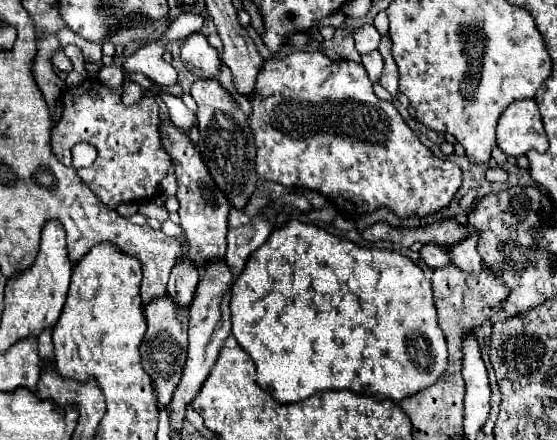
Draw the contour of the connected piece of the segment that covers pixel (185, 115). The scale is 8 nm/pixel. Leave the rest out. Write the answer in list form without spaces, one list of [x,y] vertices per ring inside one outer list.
[[[165,91],[160,92],[159,95],[160,98],[166,102],[168,110],[170,110],[170,120],[172,120],[178,128],[190,130],[190,126],[194,126],[194,122],[196,122],[194,112],[190,112],[178,96],[172,96],[172,94],[168,94],[168,92]]]

